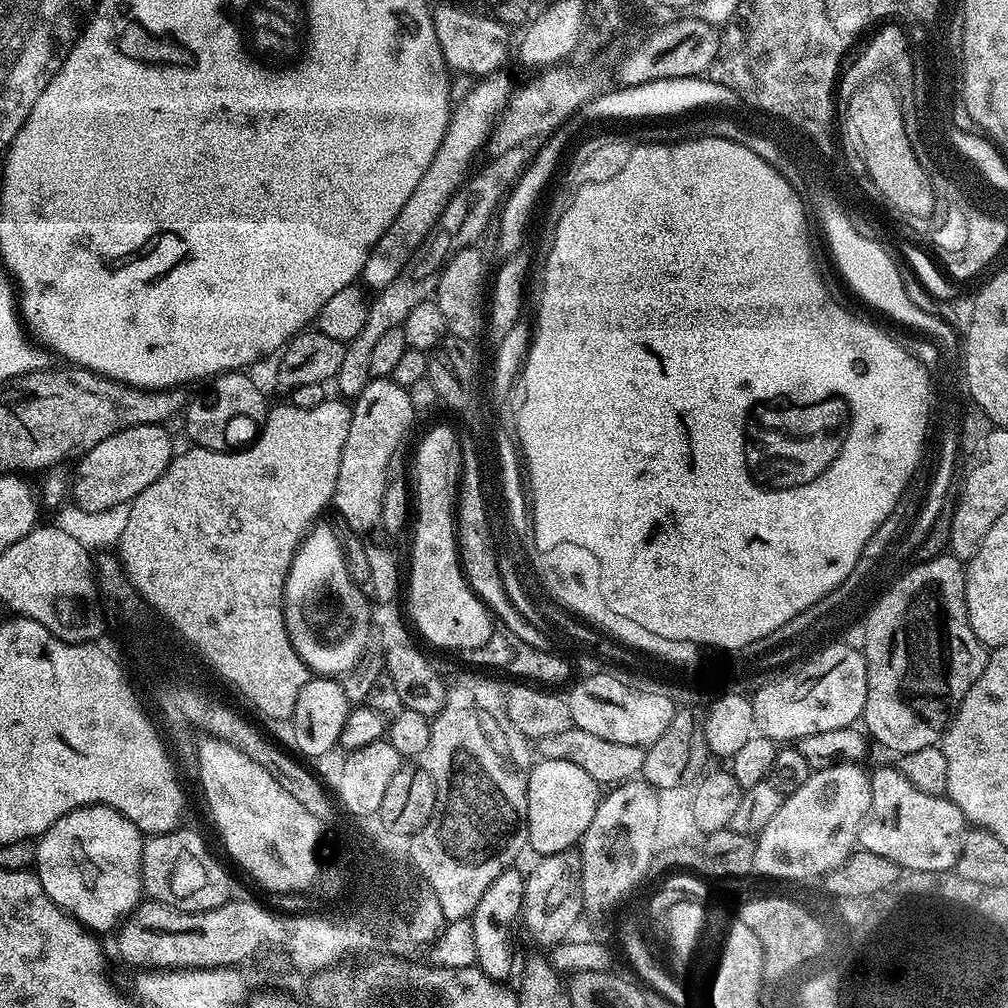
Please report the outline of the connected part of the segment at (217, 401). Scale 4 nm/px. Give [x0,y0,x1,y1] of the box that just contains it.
[183,370,270,452]

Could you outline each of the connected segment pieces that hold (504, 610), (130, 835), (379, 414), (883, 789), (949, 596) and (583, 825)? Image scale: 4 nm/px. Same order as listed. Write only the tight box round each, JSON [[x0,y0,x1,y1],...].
[[457,497,554,651],[34,804,145,933],[332,378,414,540],[859,767,966,871],[863,554,989,754],[527,758,601,857]]

